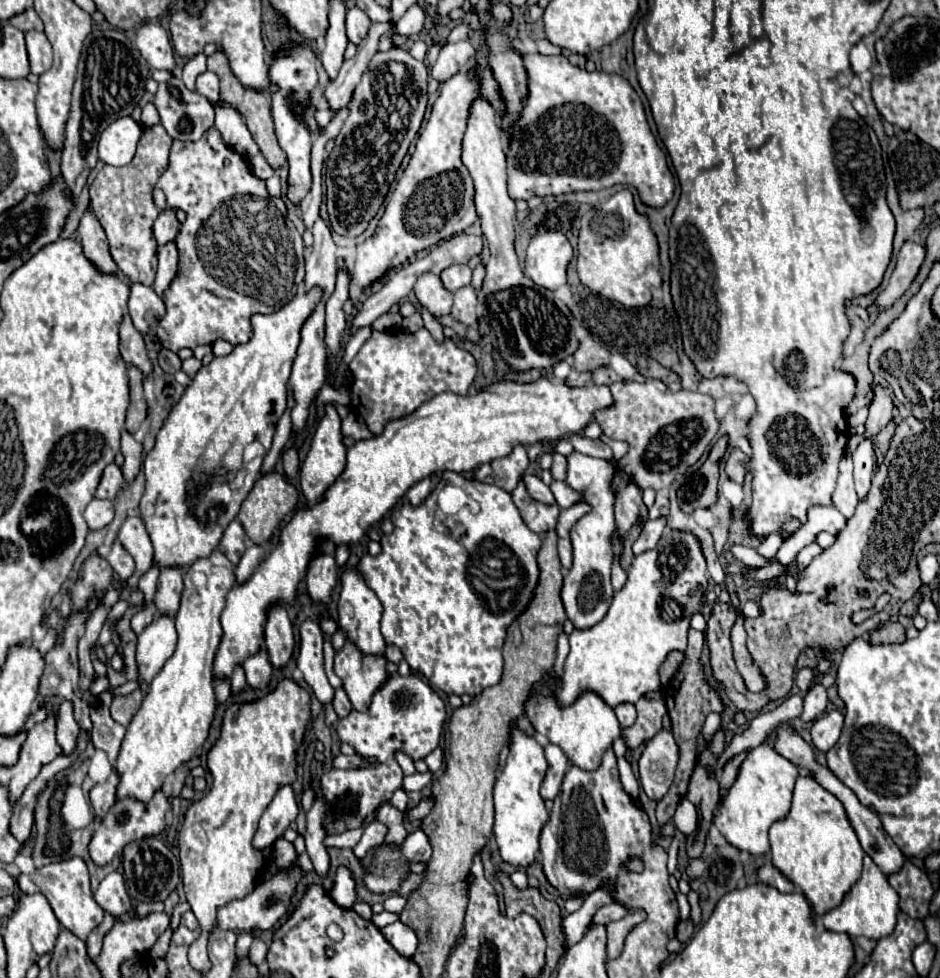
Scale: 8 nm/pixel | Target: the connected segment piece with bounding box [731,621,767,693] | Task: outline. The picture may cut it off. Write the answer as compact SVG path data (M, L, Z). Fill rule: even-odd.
M736 621L731 630L733 655L747 689L751 692L758 693L766 688L767 682L747 650L747 634L743 624L744 621Z

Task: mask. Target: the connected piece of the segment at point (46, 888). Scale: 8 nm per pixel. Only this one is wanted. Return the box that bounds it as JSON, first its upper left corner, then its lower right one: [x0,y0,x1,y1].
[17,857,105,941]

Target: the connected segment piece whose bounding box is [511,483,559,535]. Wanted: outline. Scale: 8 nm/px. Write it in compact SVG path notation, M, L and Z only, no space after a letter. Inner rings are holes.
M519 483L519 487L511 493L513 495L513 503L517 505L525 525L535 531L537 535L543 535L547 529L553 529L557 525L557 517L559 517L559 505L553 503L553 505L545 505L545 503L539 503L539 501L533 501L523 483Z

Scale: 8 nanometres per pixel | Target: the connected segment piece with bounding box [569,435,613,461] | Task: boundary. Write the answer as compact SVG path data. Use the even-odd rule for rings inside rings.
M570 435L569 441L573 443L575 451L583 453L583 455L589 455L589 457L597 457L597 459L605 459L605 461L611 461L613 459L613 451L609 445L605 445L601 439L585 439L583 435Z

